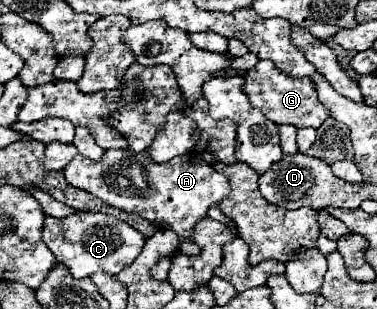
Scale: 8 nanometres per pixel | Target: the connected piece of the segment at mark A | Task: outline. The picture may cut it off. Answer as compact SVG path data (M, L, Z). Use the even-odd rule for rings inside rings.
M107 149L99 161L77 155L65 167L65 179L67 183L103 199L111 207L139 213L157 229L171 229L179 237L189 239L193 235L193 227L203 217L207 217L207 209L227 197L229 179L223 173L215 171L209 163L203 163L203 159L195 159L193 153L175 157L169 163L155 163L147 151L149 149L143 149L139 153L127 149ZM137 165L143 169L145 179L135 181L131 177L131 169Z

